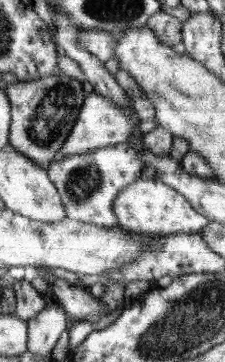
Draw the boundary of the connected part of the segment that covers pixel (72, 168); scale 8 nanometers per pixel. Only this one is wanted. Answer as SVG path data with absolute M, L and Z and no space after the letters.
M128 142L52 161L47 174L64 204L66 218L108 229L120 226L113 211L116 196L144 175L139 155Z

